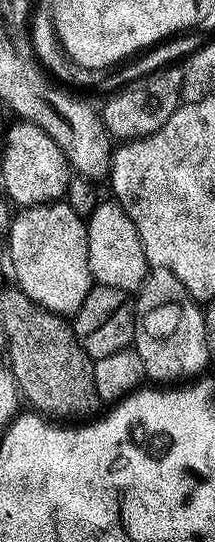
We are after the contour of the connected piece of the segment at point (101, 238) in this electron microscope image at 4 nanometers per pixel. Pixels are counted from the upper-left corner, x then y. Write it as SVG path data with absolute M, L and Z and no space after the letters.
M116 200L108 201L98 201L85 223L89 270L93 274L96 285L130 292L140 291L141 285L145 282L145 275L149 273L151 267L145 258L139 232L135 232L135 224L131 216L123 212L121 205Z

